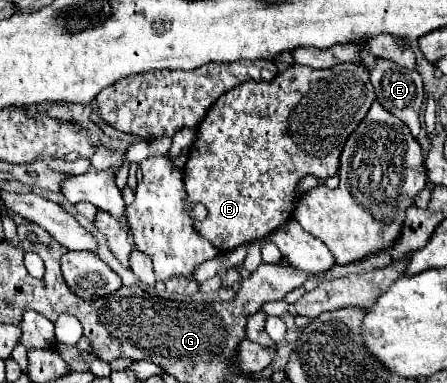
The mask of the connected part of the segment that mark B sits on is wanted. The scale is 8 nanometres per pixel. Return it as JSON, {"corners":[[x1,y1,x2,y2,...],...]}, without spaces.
{"corners":[[341,63,331,69,311,69,291,65,271,81,245,81,229,89,209,109,209,115,197,127,197,139,189,149,189,159,183,167,183,183,187,191,187,207,203,203,207,217,195,221,195,231,211,241,219,251,233,251,243,243,251,243,271,235,281,223,293,217,297,195,297,179,317,175,325,181,337,175,339,157,347,137,367,115,375,91,369,83,369,69,355,63]]}

